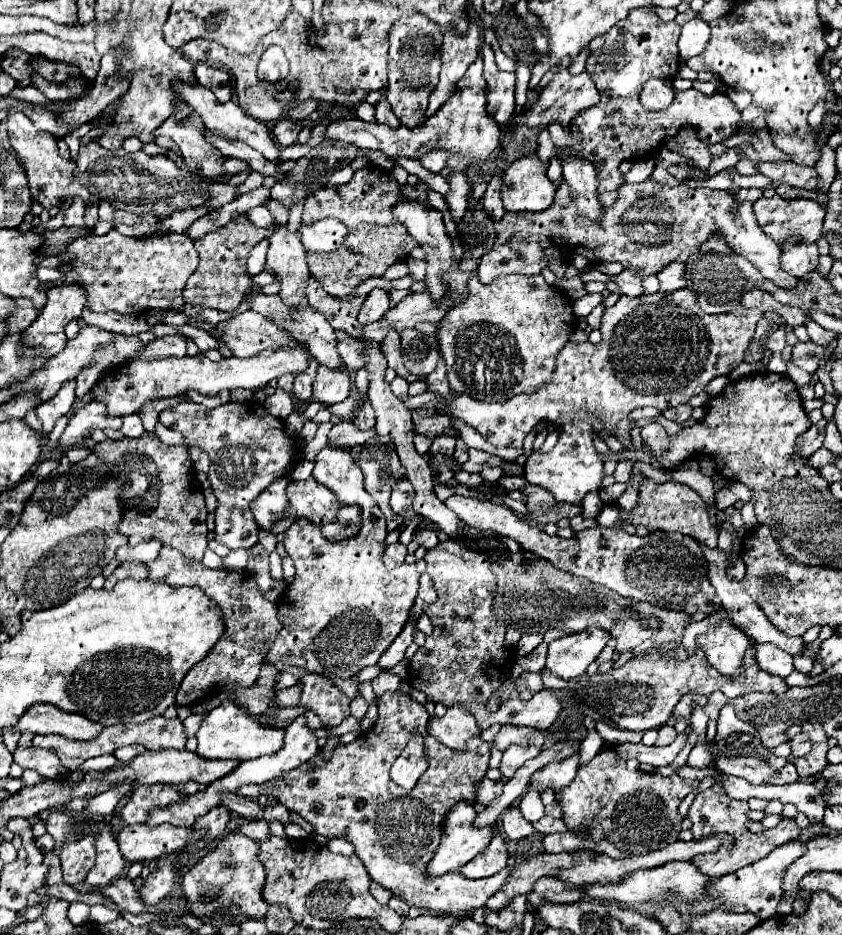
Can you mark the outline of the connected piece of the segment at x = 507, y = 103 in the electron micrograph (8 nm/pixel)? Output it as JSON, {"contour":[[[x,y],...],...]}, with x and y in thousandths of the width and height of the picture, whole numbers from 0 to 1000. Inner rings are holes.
{"contour":[[[572,46],[570,57],[575,61],[575,80],[580,87],[577,93],[577,106],[580,106],[580,121],[591,134],[603,134],[610,123],[610,91],[613,91],[613,78],[599,78],[591,76],[587,67],[587,57],[582,48]]]}

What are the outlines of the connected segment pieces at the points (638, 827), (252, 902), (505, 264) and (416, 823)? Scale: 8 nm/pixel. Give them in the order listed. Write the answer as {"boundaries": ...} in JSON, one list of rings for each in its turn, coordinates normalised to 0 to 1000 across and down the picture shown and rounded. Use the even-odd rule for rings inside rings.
{"boundaries":[[[[722,797],[701,816],[689,818],[684,833],[675,842],[660,846],[660,855],[667,863],[667,878],[684,893],[701,882],[710,882],[734,908],[765,914],[784,908],[786,899],[798,902],[805,897],[810,880],[805,861],[827,842],[829,835],[810,833],[805,827],[786,831],[781,827],[746,825],[743,814],[734,812],[732,801]]],[[[283,887],[268,891],[254,908],[249,908],[216,940],[219,955],[226,966],[226,976],[233,981],[254,979],[264,974],[278,974],[302,983],[314,983],[318,968],[311,961],[314,925],[306,919],[306,899],[287,893]]],[[[767,191],[762,196],[741,196],[734,202],[734,213],[724,224],[715,224],[715,232],[710,236],[701,236],[694,230],[686,230],[684,217],[677,211],[672,219],[658,217],[656,221],[646,224],[646,228],[599,228],[596,234],[587,236],[589,243],[589,258],[582,268],[577,268],[570,277],[568,283],[568,298],[580,305],[589,301],[591,296],[606,294],[606,292],[618,292],[618,294],[637,294],[646,286],[651,286],[651,275],[648,266],[667,266],[672,268],[675,275],[696,275],[701,281],[715,281],[715,279],[734,279],[746,288],[758,290],[760,294],[779,294],[784,288],[796,283],[798,279],[817,279],[836,258],[846,251],[855,251],[862,256],[862,260],[876,271],[884,273],[886,277],[893,279],[893,283],[900,286],[900,290],[919,301],[924,307],[943,307],[945,296],[938,292],[929,290],[926,286],[926,273],[929,264],[917,258],[898,239],[898,232],[893,228],[893,217],[891,215],[876,215],[867,204],[846,204],[838,200],[817,200],[812,196],[803,200],[786,198],[777,191]]],[[[461,739],[449,743],[444,752],[449,756],[449,769],[435,786],[428,786],[413,797],[401,797],[390,816],[378,805],[371,814],[321,835],[316,850],[344,867],[356,870],[373,882],[378,893],[411,895],[418,899],[442,942],[463,951],[468,959],[523,979],[561,979],[563,972],[572,970],[603,942],[608,925],[577,940],[556,940],[544,932],[511,940],[504,938],[504,929],[523,902],[530,870],[546,857],[563,857],[563,837],[580,825],[582,799],[570,788],[561,790],[553,803],[523,797],[506,782],[506,769],[511,767],[506,756],[496,754],[482,741]],[[492,786],[504,788],[508,822],[496,833],[496,840],[482,846],[463,833],[463,820]]]]}

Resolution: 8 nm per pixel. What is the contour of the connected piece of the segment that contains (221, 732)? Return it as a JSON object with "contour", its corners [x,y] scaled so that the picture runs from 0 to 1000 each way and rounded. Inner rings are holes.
{"contour":[[[264,750],[259,756],[242,765],[242,771],[233,784],[235,801],[233,807],[242,812],[306,812],[311,807],[323,807],[335,799],[337,780],[321,780],[302,771],[287,756],[276,750]]]}

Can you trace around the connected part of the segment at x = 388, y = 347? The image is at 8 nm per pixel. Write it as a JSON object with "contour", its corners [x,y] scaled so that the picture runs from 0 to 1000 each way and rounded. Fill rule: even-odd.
{"contour":[[[463,352],[458,363],[454,365],[454,375],[458,380],[458,386],[461,386],[461,393],[470,397],[473,403],[485,403],[485,395],[480,393],[480,386],[477,386],[477,378],[475,378],[475,358]]]}

